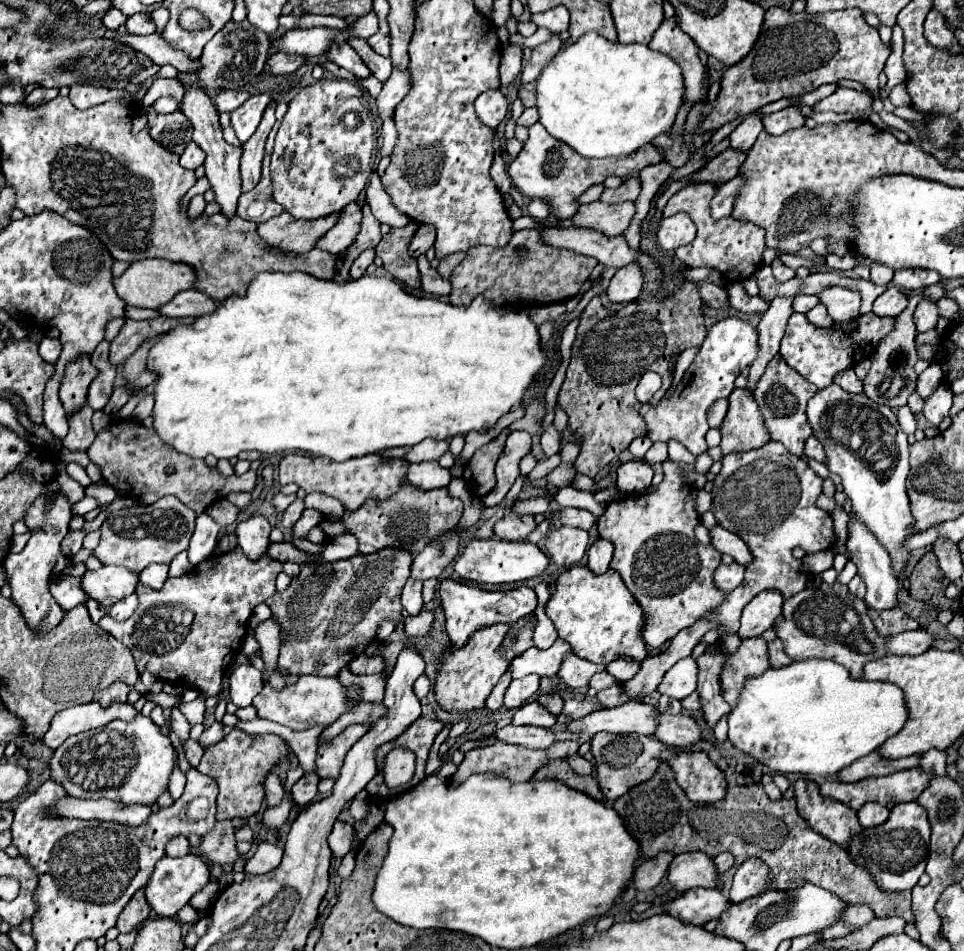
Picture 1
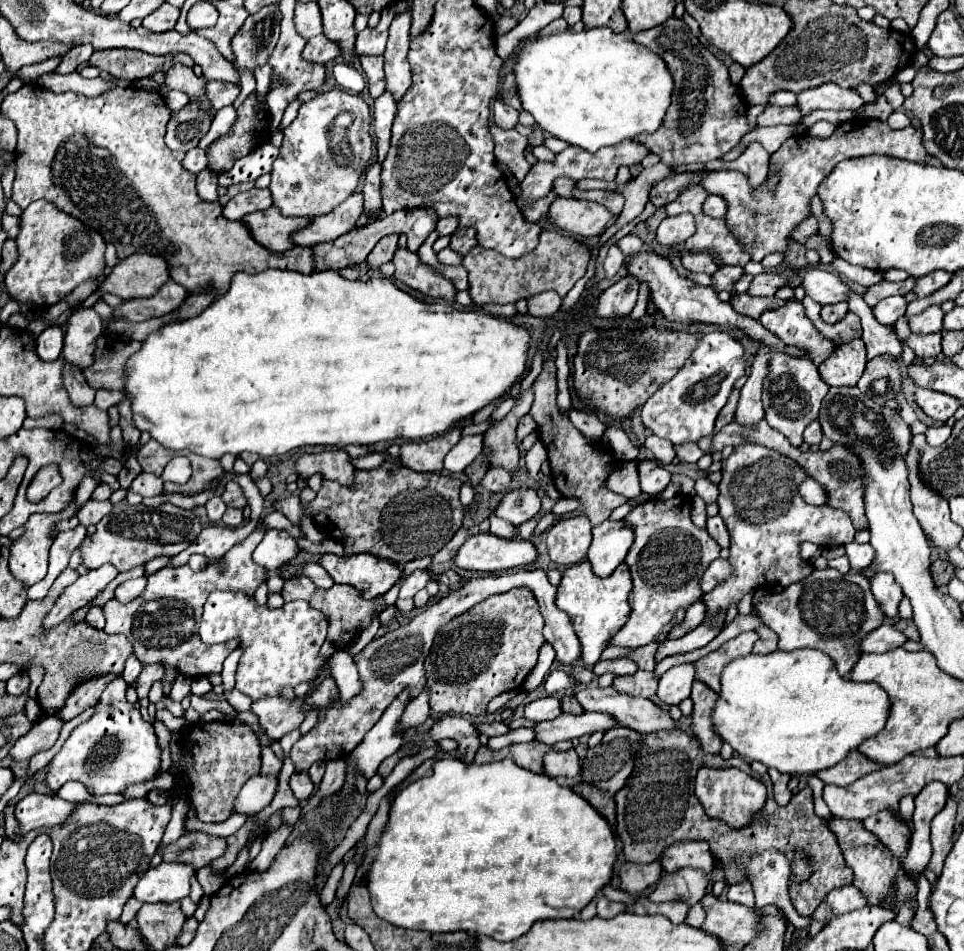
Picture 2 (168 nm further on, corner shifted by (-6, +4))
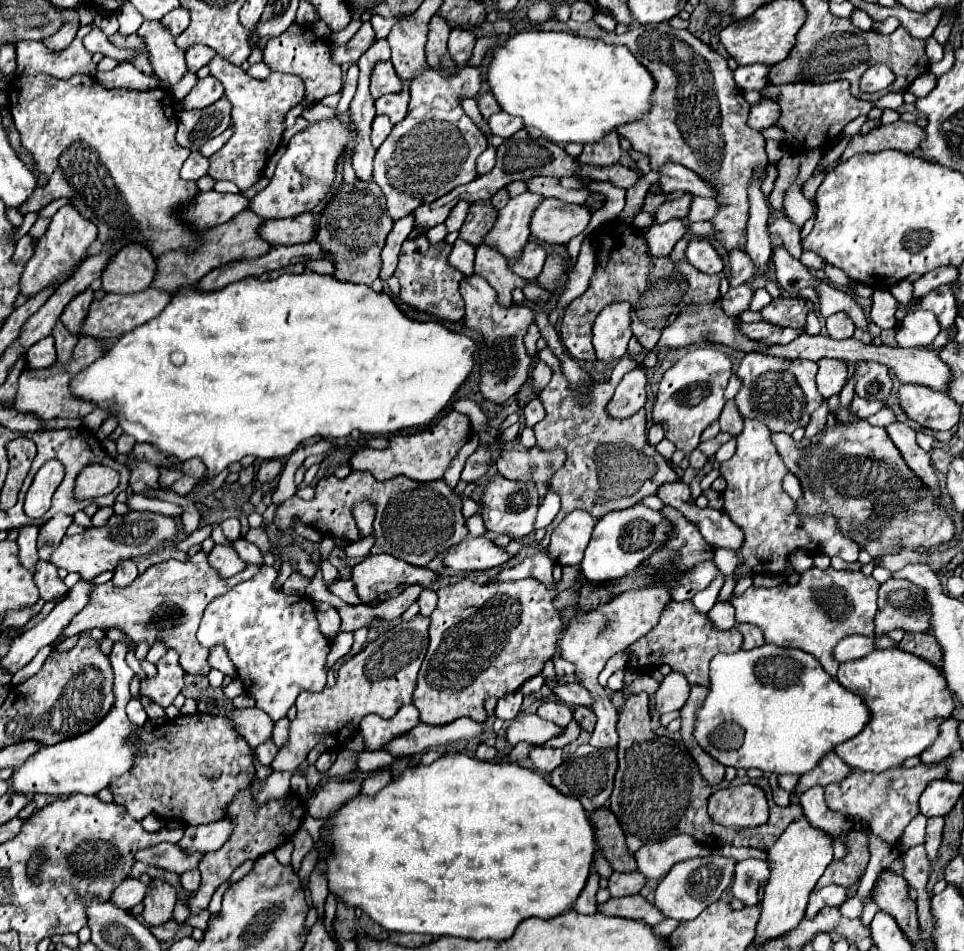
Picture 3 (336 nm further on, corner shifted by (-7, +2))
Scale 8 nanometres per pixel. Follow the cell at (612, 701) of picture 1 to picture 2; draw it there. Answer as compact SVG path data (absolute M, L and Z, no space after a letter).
M638 669L634 675L626 675L626 677L616 677L614 679L614 687L620 693L626 695L634 695L634 697L654 697L656 687L658 687L660 677L656 673L646 673L642 669Z

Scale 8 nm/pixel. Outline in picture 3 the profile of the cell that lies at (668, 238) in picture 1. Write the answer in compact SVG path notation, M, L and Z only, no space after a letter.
M671 219L663 225L653 223L649 227L649 247L651 247L651 255L655 257L667 257L669 251L675 247L675 243L687 233L687 227L683 225L681 219Z

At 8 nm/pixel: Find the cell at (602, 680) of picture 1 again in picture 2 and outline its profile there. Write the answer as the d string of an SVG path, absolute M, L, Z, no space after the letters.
M578 663L578 665L574 665L572 667L572 675L574 675L574 679L576 681L580 681L580 683L590 683L596 675L594 675L594 671L590 671L586 665L582 665L582 663Z

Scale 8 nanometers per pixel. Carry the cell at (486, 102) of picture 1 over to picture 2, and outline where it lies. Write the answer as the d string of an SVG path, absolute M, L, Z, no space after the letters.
M496 101L494 109L492 109L494 125L500 129L514 129L518 125L518 115L520 115L520 111L516 111L516 109L508 107L506 103L500 103L500 101Z

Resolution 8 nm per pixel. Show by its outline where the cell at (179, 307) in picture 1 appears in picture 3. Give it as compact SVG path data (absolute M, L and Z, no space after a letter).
M149 287L147 291L133 293L133 295L113 295L113 293L109 293L101 301L91 303L89 315L87 315L83 329L81 329L81 335L93 335L93 337L99 337L103 341L115 341L121 335L129 333L131 329L135 329L135 327L151 321L153 317L157 317L163 311L163 307L167 307L169 301L171 301L171 293L165 293L165 291L155 289L155 287Z

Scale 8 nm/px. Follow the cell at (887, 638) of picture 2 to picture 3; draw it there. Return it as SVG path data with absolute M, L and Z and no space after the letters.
M851 635L845 637L837 647L835 647L835 657L837 661L853 661L861 659L869 653L875 651L875 637L865 637L865 635Z

